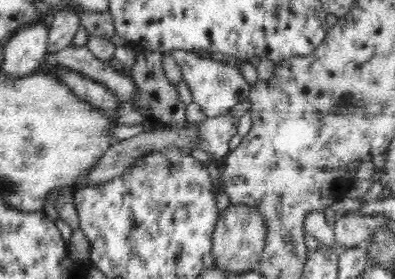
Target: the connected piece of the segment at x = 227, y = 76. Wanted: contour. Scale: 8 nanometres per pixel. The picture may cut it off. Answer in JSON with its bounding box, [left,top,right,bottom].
[172,49,252,117]

